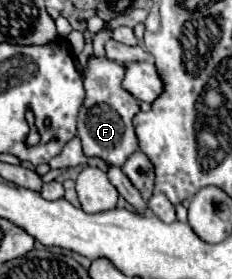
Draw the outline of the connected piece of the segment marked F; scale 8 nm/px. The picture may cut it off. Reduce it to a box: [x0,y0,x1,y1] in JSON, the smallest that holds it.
[77,54,141,166]

